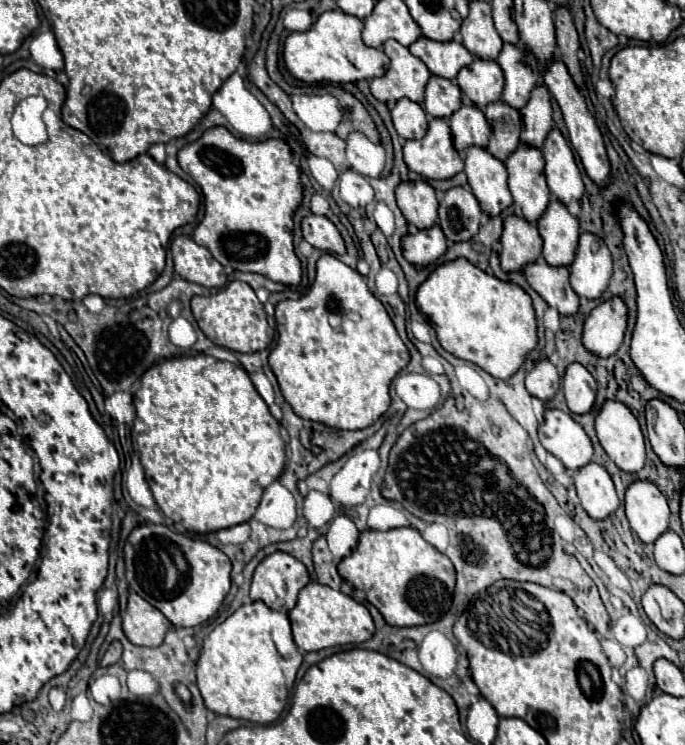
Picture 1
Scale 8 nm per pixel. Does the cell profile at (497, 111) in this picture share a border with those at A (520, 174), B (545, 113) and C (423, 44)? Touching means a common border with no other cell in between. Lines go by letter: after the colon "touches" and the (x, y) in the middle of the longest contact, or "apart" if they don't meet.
A: touches (512, 151)
B: touches (521, 125)
C: apart

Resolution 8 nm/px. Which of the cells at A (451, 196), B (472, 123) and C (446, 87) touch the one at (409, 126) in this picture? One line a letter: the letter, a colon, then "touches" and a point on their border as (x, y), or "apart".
A: apart
B: apart
C: touches (424, 110)

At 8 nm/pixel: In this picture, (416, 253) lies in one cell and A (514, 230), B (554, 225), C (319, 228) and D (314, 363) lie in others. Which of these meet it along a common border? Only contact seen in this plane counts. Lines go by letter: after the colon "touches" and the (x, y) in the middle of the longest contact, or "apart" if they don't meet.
A: apart
B: apart
C: apart
D: apart

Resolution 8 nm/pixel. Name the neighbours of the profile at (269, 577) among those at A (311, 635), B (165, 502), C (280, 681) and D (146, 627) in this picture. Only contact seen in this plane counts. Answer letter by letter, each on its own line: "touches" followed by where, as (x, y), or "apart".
A: touches (297, 596)
B: apart
C: touches (270, 607)
D: apart

